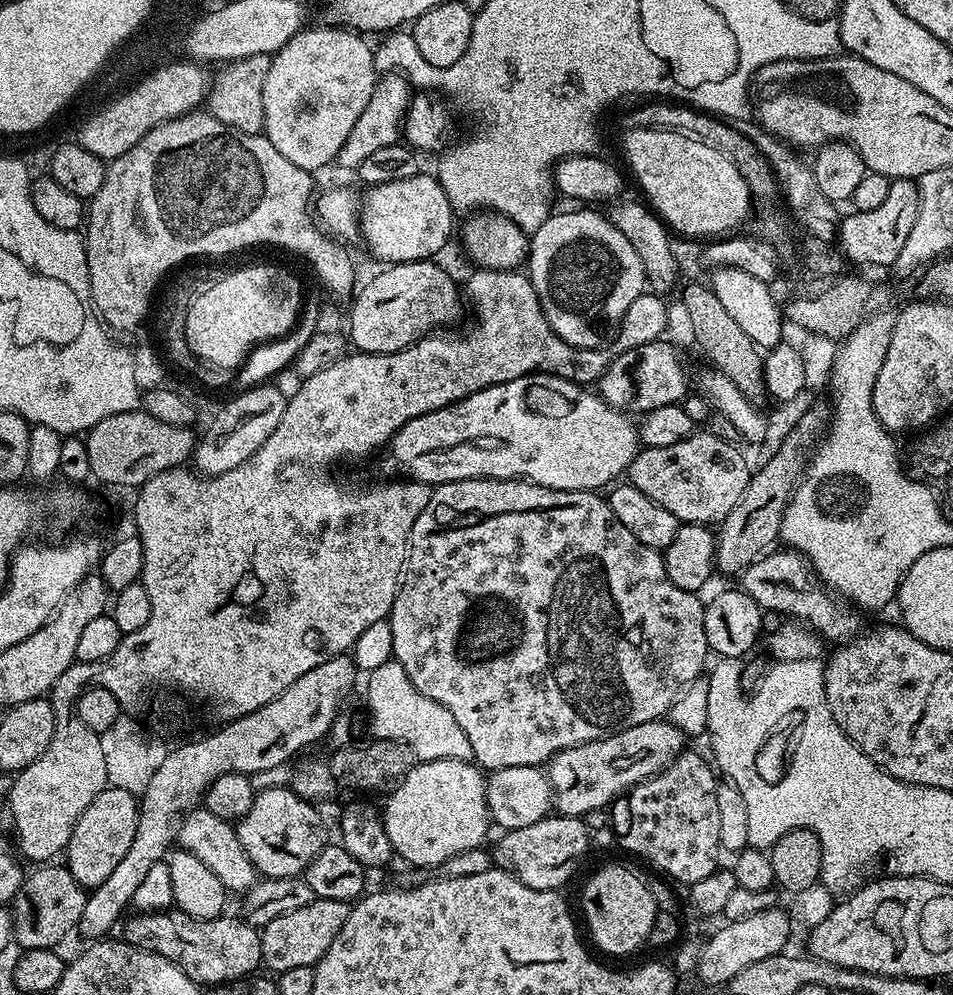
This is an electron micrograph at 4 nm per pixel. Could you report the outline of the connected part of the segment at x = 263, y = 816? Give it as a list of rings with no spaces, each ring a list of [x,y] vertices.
[[[288,786],[262,788],[253,795],[250,810],[235,821],[234,827],[246,858],[250,858],[261,877],[273,880],[299,877],[324,849],[324,820],[316,808],[319,807],[313,801],[303,800]]]

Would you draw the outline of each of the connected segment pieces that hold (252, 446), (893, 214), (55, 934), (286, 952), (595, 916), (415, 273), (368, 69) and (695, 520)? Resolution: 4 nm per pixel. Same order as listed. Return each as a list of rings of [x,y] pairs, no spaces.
[[[265,382],[256,385],[255,388],[237,391],[237,396],[229,404],[224,404],[217,410],[216,417],[209,422],[204,436],[202,432],[202,438],[197,439],[192,453],[191,463],[199,475],[217,476],[218,474],[226,474],[226,470],[234,470],[234,466],[242,466],[242,462],[246,462],[246,458],[250,458],[250,454],[254,454],[254,450],[258,450],[258,446],[262,446],[262,442],[266,442],[266,438],[270,438],[270,434],[274,434],[274,426],[278,426],[278,422],[282,419],[282,414],[288,405],[286,392],[275,388],[274,385],[275,383]]]
[[[892,180],[890,194],[886,194],[882,206],[865,212],[853,211],[852,216],[843,217],[838,228],[838,245],[843,259],[856,264],[873,264],[876,268],[895,265],[898,254],[902,254],[902,246],[906,246],[906,238],[910,238],[910,229],[918,219],[919,205],[920,189],[913,181]]]
[[[56,862],[49,863],[47,866],[40,866],[37,872],[29,871],[24,878],[24,885],[18,890],[15,900],[10,905],[12,914],[12,935],[15,943],[21,949],[30,948],[56,948],[59,940],[68,931],[75,929],[82,918],[82,910],[86,906],[88,897],[85,889],[81,888],[80,883],[70,874],[67,866],[56,865]]]
[[[312,899],[306,906],[298,906],[298,910],[290,910],[286,914],[278,914],[269,924],[259,929],[260,958],[263,967],[269,968],[272,974],[286,970],[298,970],[298,966],[312,968],[330,950],[330,942],[342,930],[348,917],[350,904],[347,900]]]
[[[604,864],[584,884],[584,893],[580,896],[580,908],[584,911],[584,920],[588,923],[588,932],[592,940],[604,952],[612,956],[628,956],[631,952],[642,949],[648,943],[650,926],[654,926],[654,918],[657,914],[657,906],[650,890],[646,890],[643,879],[635,876],[628,868],[620,864]]]
[[[430,259],[384,266],[377,276],[359,285],[348,320],[346,316],[346,336],[356,352],[394,354],[423,336],[455,325],[452,323],[460,316],[462,292],[456,289],[451,274],[436,263]]]
[[[308,26],[290,38],[290,42],[286,42],[286,46],[282,46],[272,56],[270,70],[266,70],[266,82],[262,82],[263,135],[274,142],[274,150],[278,150],[278,154],[290,158],[294,166],[302,166],[302,170],[313,174],[335,161],[354,122],[358,122],[362,110],[366,110],[366,102],[370,102],[370,94],[374,94],[378,79],[372,57],[373,45],[368,45],[363,35],[347,28],[323,27]]]
[[[696,430],[682,442],[674,442],[674,446],[641,447],[630,462],[626,480],[646,494],[650,502],[670,510],[681,524],[716,526],[746,494],[750,467],[738,448],[712,432]]]

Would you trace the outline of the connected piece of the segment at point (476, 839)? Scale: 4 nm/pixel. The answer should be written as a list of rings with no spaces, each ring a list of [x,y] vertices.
[[[426,760],[418,762],[415,766],[409,770],[403,778],[400,779],[400,783],[387,793],[385,804],[382,804],[382,819],[384,821],[384,829],[386,830],[386,838],[390,838],[392,843],[393,853],[397,857],[401,856],[406,863],[412,864],[413,869],[416,870],[432,870],[439,869],[442,862],[446,862],[450,858],[454,858],[456,854],[462,854],[464,850],[470,850],[471,848],[481,847],[485,842],[484,835],[487,834],[488,828],[490,829],[490,817],[488,815],[488,803],[486,802],[486,794],[484,793],[484,782],[486,776],[483,771],[475,763],[466,760]]]

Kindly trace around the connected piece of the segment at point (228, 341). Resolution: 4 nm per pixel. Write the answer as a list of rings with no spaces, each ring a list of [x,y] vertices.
[[[259,262],[253,268],[243,266],[216,278],[210,290],[194,300],[184,313],[184,335],[188,337],[190,350],[208,364],[217,364],[219,368],[232,370],[244,363],[253,348],[287,336],[296,327],[301,315],[300,284],[290,272],[287,267],[273,270],[266,262]]]

